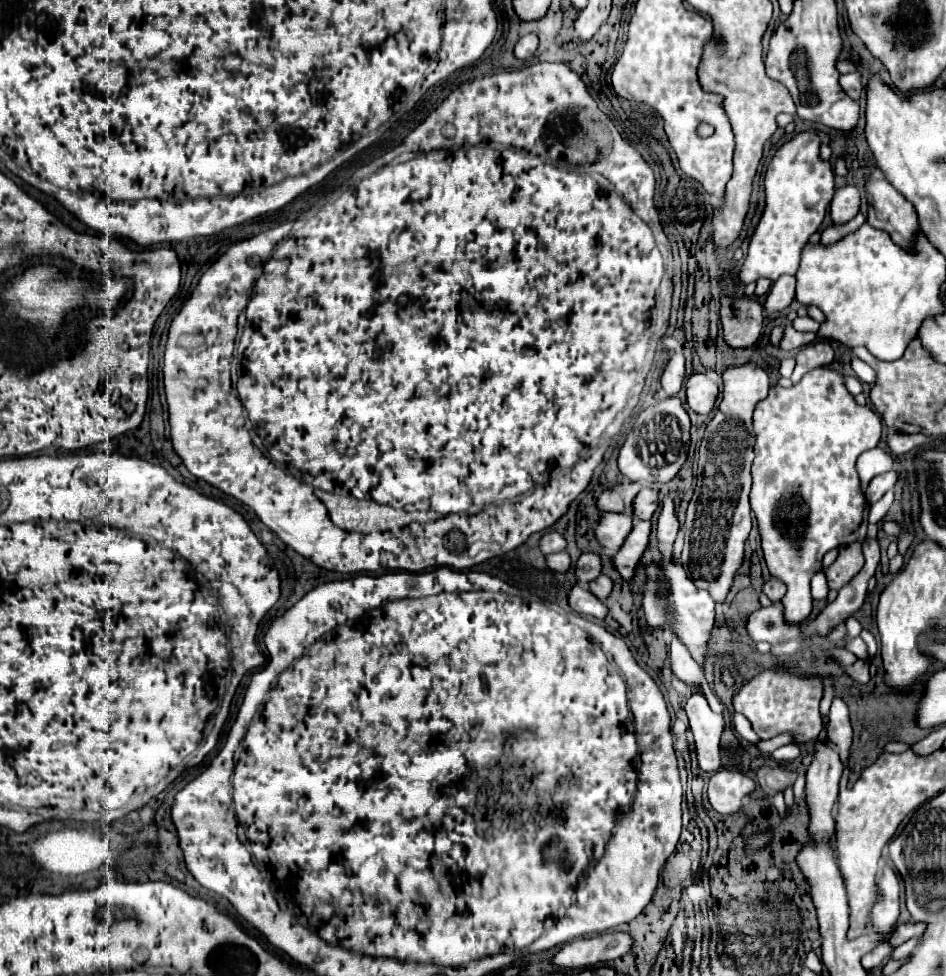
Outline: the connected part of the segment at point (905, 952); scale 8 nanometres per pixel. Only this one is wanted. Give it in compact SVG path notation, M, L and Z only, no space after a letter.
M919 937L911 938L904 945L900 945L900 947L896 947L894 949L894 953L892 953L892 957L894 959L902 959L902 957L908 957L910 953L912 953L912 949L916 947Z

